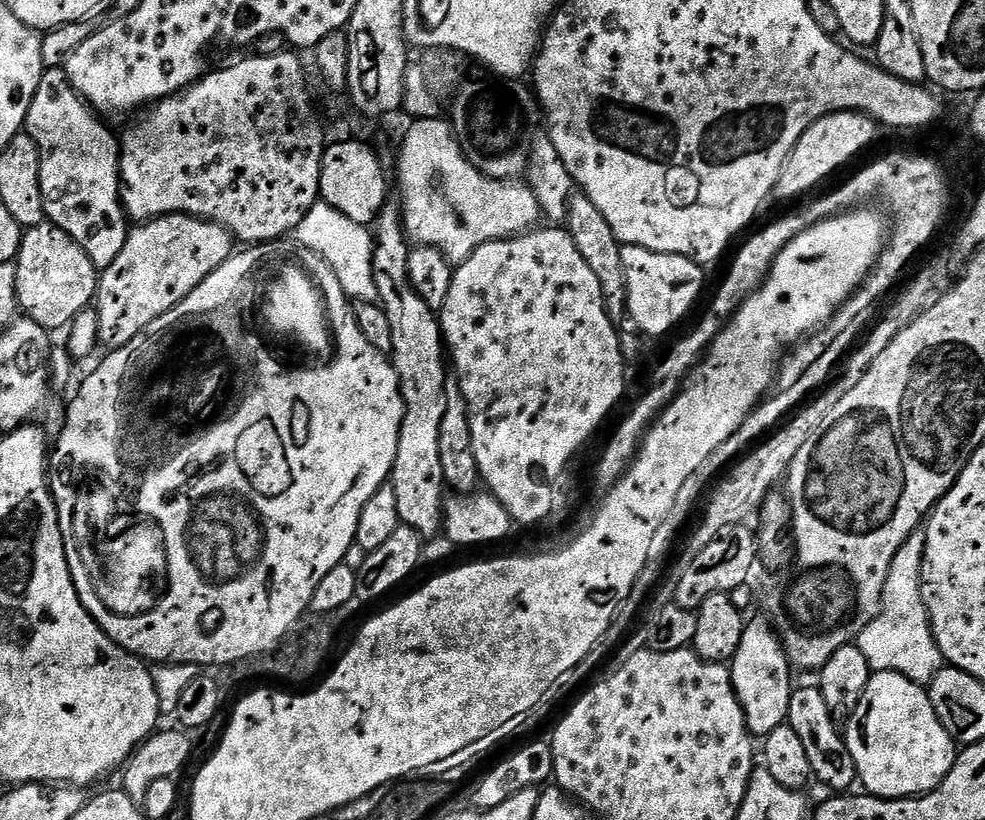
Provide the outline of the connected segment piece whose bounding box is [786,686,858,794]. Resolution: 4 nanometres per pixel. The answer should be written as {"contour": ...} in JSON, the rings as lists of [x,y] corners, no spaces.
{"contour":[[[797,687],[790,698],[790,710],[788,711],[787,724],[796,731],[806,755],[810,758],[810,770],[817,781],[821,780],[831,791],[836,794],[844,794],[853,783],[857,783],[858,777],[854,758],[850,758],[847,739],[836,729],[837,721],[831,710],[826,706],[826,698],[822,698],[819,687]]]}

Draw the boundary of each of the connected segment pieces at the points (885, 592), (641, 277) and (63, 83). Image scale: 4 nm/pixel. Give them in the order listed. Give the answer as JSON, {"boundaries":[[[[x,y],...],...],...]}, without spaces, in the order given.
{"boundaries":[[[[917,530],[907,542],[894,554],[894,562],[890,562],[890,574],[886,574],[886,586],[882,590],[880,612],[862,630],[858,647],[862,654],[866,654],[866,662],[872,667],[873,672],[893,672],[910,678],[916,684],[929,685],[932,679],[945,667],[946,661],[940,652],[938,642],[932,633],[932,624],[926,614],[926,606],[922,602],[920,587],[922,586],[922,558],[924,557],[924,534]]],[[[637,244],[623,245],[620,253],[624,267],[626,312],[632,315],[629,316],[631,323],[645,337],[666,335],[695,306],[704,288],[705,269],[685,256],[662,254]]],[[[63,67],[49,68],[38,82],[38,90],[30,102],[30,110],[24,119],[24,128],[28,136],[34,138],[42,158],[42,202],[44,215],[53,224],[57,224],[94,262],[98,270],[106,269],[114,258],[126,246],[130,231],[130,221],[120,201],[120,142],[117,133],[112,133],[105,121],[74,90],[70,78]]]]}

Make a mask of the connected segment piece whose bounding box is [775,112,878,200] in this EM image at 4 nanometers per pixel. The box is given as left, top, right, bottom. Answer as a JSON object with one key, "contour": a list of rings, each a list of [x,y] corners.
{"contour":[[[832,112],[824,116],[796,144],[796,149],[790,153],[784,163],[782,174],[776,183],[775,195],[784,200],[792,200],[803,192],[811,190],[815,184],[820,184],[835,168],[843,166],[847,160],[852,160],[876,136],[878,125],[871,116],[862,112]]]}

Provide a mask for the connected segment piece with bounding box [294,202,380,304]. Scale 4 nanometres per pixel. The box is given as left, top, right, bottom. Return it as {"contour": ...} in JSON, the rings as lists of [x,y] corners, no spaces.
{"contour":[[[317,202],[296,227],[294,240],[303,248],[314,250],[314,254],[330,262],[330,270],[338,274],[338,282],[342,282],[342,290],[346,290],[349,300],[353,302],[361,300],[371,304],[379,301],[380,291],[374,282],[374,258],[372,257],[374,236],[365,225],[350,222],[346,214],[334,210],[329,204]]]}

